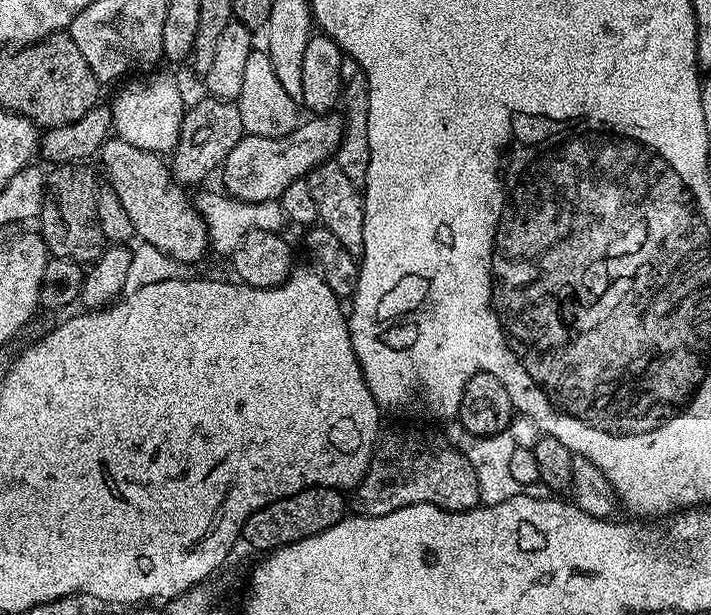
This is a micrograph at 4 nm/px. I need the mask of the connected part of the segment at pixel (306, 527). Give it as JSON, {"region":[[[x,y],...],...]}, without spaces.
{"region":[[[306,488],[292,497],[284,497],[253,513],[245,522],[242,540],[252,548],[261,548],[264,554],[277,548],[284,548],[299,540],[317,536],[334,526],[339,520],[345,519],[343,491],[335,488]]]}

